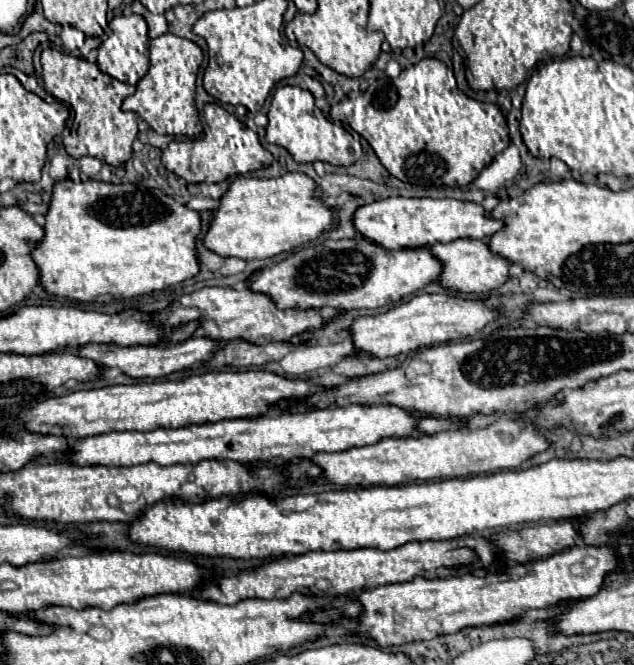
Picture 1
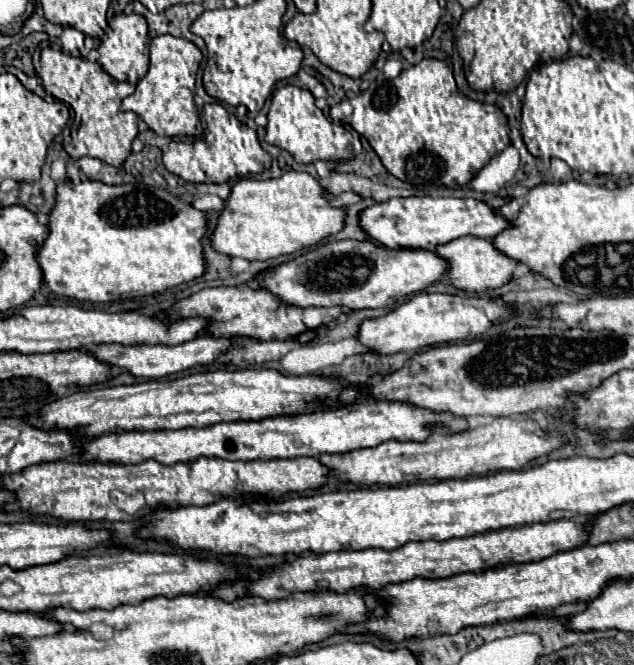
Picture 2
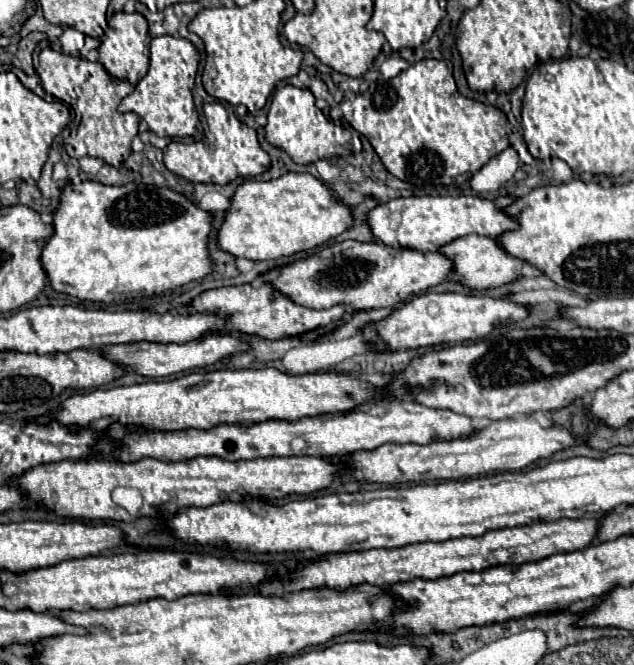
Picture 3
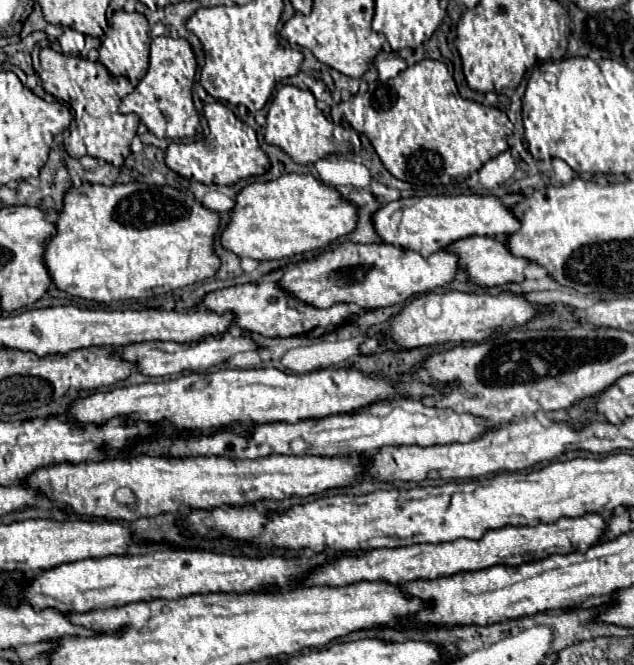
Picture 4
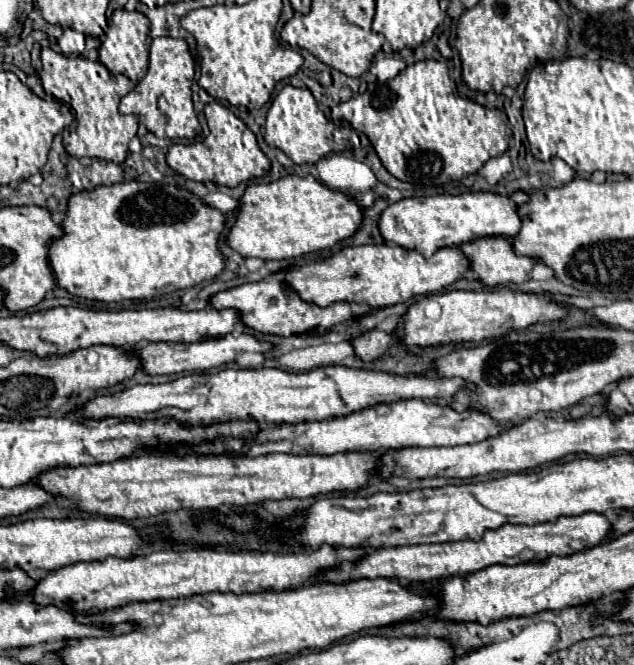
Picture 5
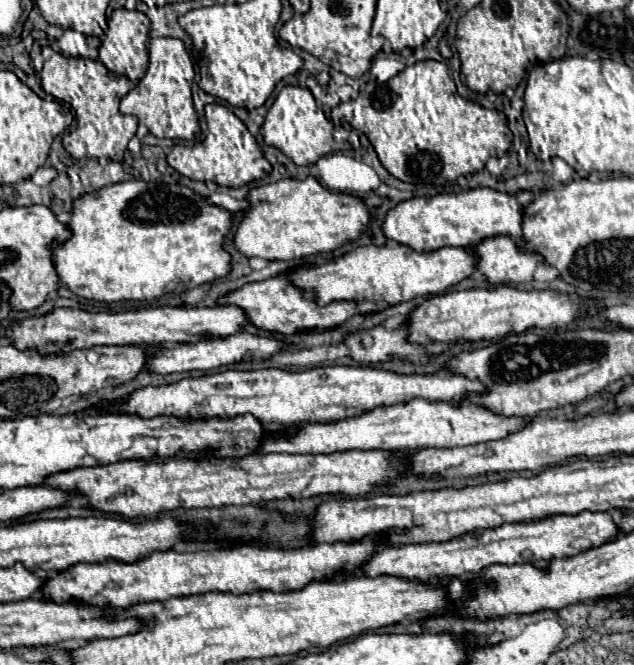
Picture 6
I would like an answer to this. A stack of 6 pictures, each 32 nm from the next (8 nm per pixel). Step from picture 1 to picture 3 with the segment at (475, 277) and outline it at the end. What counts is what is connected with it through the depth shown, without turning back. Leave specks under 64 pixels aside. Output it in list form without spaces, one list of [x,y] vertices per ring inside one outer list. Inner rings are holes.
[[[474,234],[464,236],[464,238],[458,238],[458,240],[442,246],[438,252],[444,254],[444,256],[448,256],[452,260],[452,264],[454,264],[452,270],[460,278],[458,282],[464,288],[468,288],[468,290],[478,290],[478,292],[488,290],[488,288],[498,288],[498,286],[504,286],[504,284],[516,280],[518,278],[518,270],[524,264],[522,260],[512,258],[510,254],[506,254],[496,244],[496,240],[484,238],[484,236],[474,236]]]

